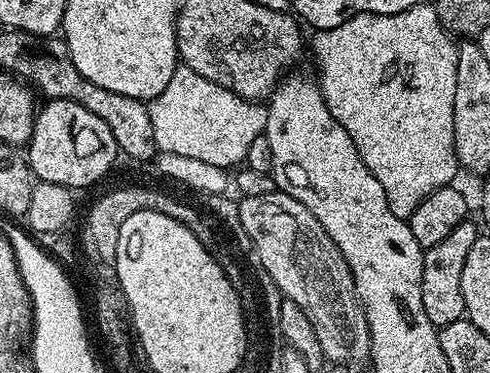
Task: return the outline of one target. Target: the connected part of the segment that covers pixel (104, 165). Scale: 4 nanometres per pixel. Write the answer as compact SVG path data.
M50 99L45 104L43 109L41 106L37 110L28 142L30 172L38 181L60 183L75 191L96 184L120 157L116 139L112 139L112 131L108 131L108 123L96 119L96 115L80 107L80 103Z

